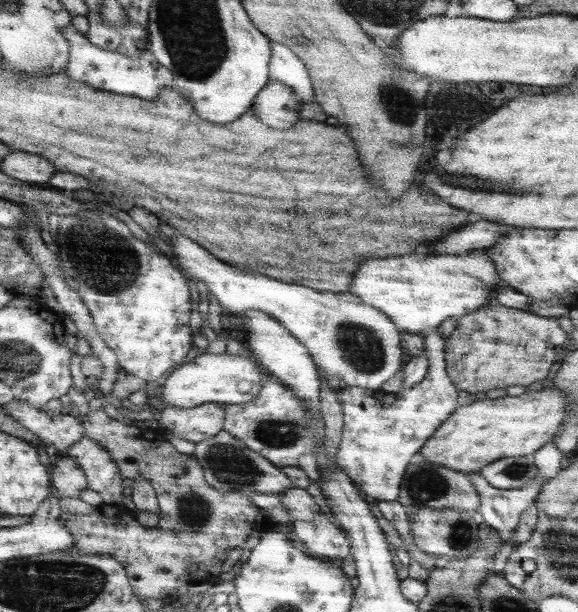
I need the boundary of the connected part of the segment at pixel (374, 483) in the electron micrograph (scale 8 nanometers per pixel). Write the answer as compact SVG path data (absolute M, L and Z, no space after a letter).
M436 328L422 336L424 357L427 359L427 373L424 379L413 385L409 390L398 393L383 393L381 390L365 390L359 387L349 387L338 390L342 411L342 433L338 444L334 465L339 467L353 484L363 491L363 495L379 501L393 501L397 499L399 484L407 463L416 455L427 441L427 438L449 417L449 414L460 404L458 389L447 376L444 363L445 336Z

